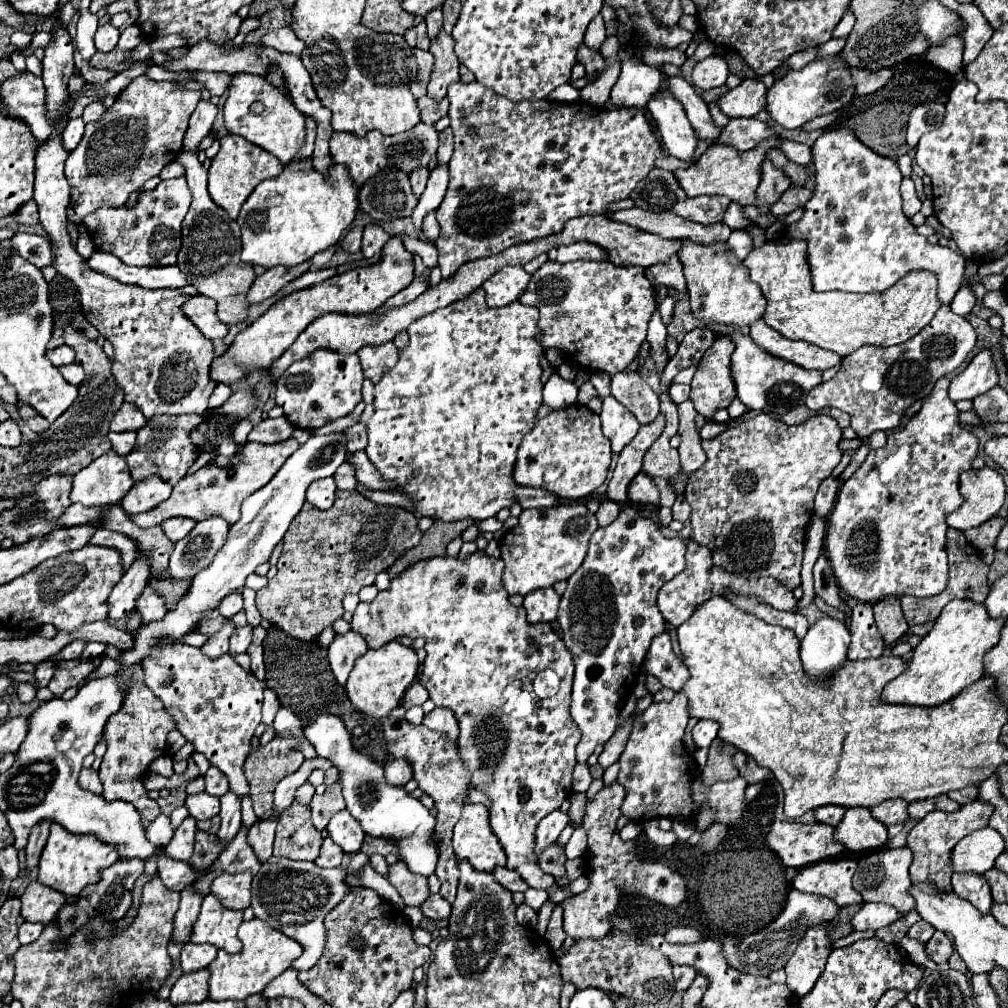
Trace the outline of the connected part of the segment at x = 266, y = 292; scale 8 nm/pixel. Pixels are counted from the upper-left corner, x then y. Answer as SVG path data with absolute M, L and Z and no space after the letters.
M301 263L297 267L291 267L289 271L285 271L283 267L275 267L275 269L267 269L261 277L257 277L253 281L253 285L247 291L247 303L249 305L257 305L269 297L273 297L283 285L287 285L289 281L297 279L299 275L303 275L309 269L309 263Z

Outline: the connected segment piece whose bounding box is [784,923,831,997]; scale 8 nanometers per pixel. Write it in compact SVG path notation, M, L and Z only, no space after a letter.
M823 923L813 927L801 939L801 943L797 945L797 951L784 967L786 985L792 993L797 997L803 997L813 989L829 953L831 953L831 947L827 939L827 925Z

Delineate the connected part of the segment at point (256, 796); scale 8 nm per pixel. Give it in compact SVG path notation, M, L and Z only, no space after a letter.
M273 739L269 745L265 745L263 749L257 749L253 753L249 753L249 757L245 759L245 777L249 781L251 787L251 799L253 805L269 805L270 815L273 811L273 789L275 785L289 773L297 771L303 763L303 755L293 747L293 741L285 741L285 739Z

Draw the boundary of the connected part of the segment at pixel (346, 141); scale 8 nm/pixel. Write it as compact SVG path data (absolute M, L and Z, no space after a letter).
M417 123L413 129L399 133L395 137L385 137L379 131L369 131L365 137L357 137L353 133L333 133L331 135L331 157L333 163L341 163L347 167L349 177L361 189L373 175L387 167L397 167L401 171L411 173L417 167L427 167L429 161L437 153L437 131L435 125Z

